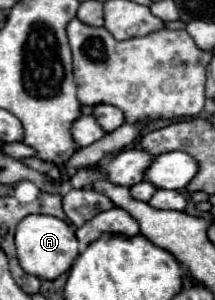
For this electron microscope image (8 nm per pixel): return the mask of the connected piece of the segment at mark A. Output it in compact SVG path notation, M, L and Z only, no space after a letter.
M32 214L20 220L16 228L16 252L24 272L38 276L42 280L54 280L60 274L68 272L72 262L78 258L78 240L76 240L74 228L64 220L54 216Z

